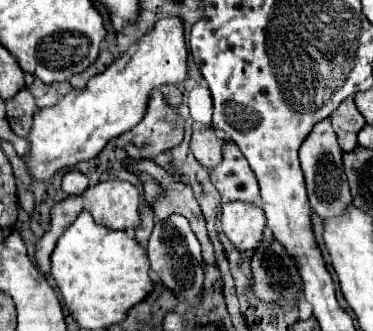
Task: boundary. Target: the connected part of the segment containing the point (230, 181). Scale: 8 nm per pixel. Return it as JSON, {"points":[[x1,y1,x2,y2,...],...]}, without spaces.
{"points":[[225,142,223,162,211,172,211,182,219,190,223,202,261,202,257,178,251,172,249,162,233,142]]}

